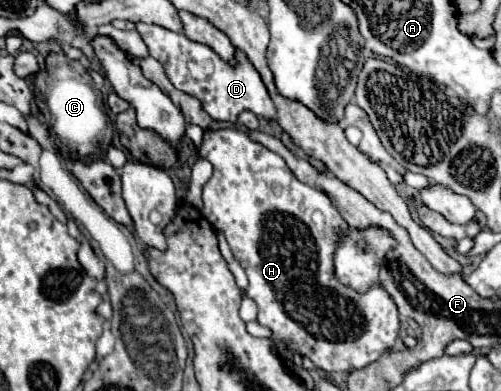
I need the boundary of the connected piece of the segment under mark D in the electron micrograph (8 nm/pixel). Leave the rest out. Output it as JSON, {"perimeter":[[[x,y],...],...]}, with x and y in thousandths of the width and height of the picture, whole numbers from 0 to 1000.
{"perimeter":[[[273,61],[273,82],[285,92],[289,113],[297,118],[297,138],[313,148],[337,205],[349,215],[349,225],[397,251],[405,261],[409,286],[429,307],[453,307],[473,312],[473,297],[485,281],[497,281],[513,297],[549,302],[549,271],[537,251],[537,235],[513,189],[513,179],[497,164],[489,138],[473,128],[473,174],[461,174],[453,159],[445,159],[417,118],[377,102],[369,87],[341,82],[333,72],[321,72],[313,61]]]}

